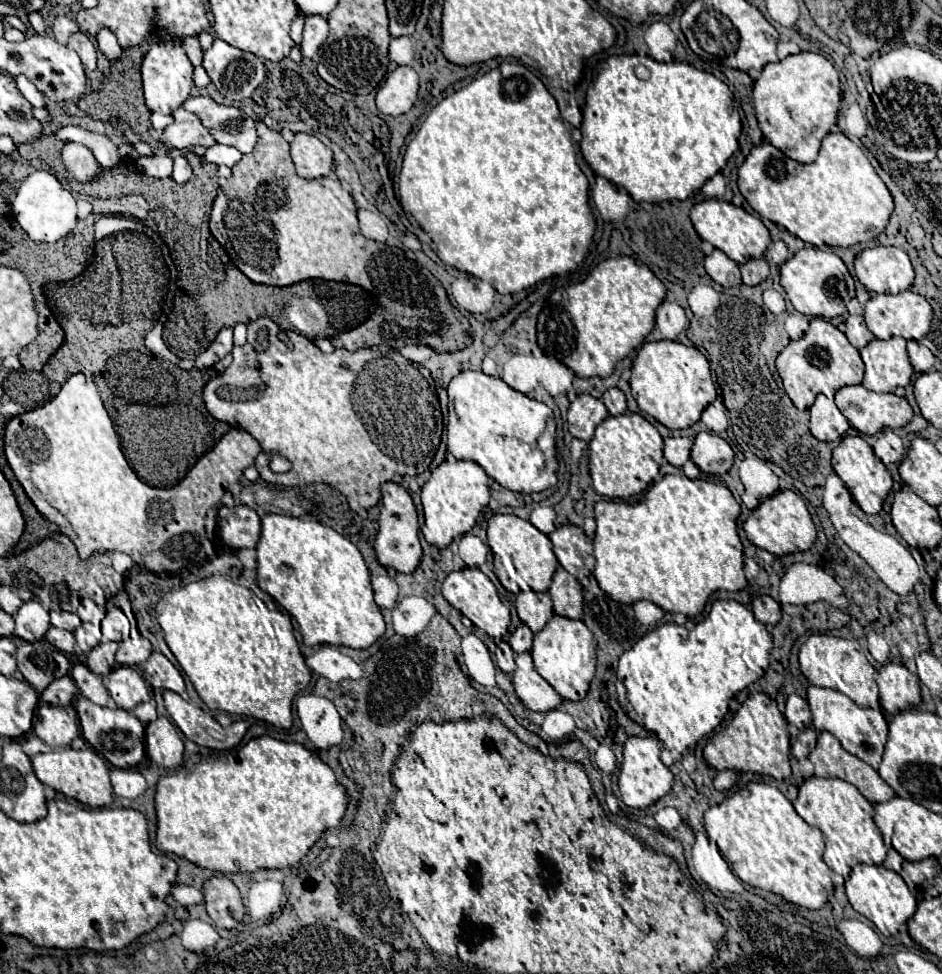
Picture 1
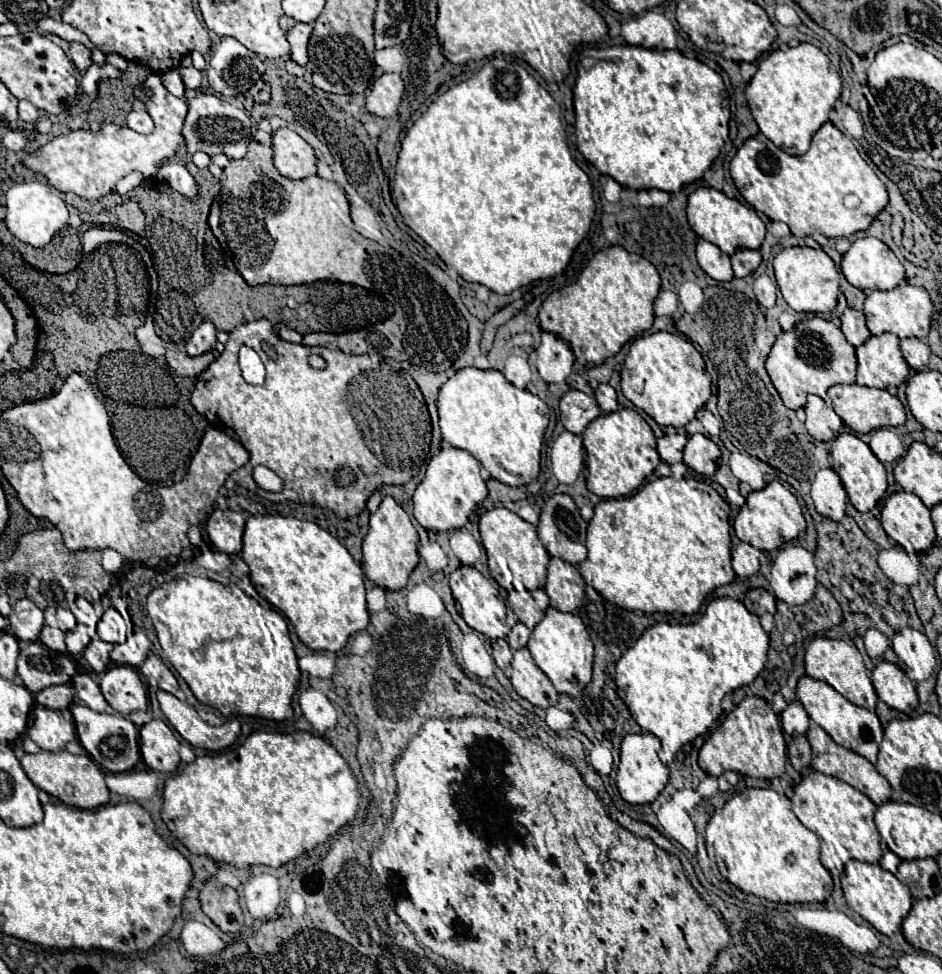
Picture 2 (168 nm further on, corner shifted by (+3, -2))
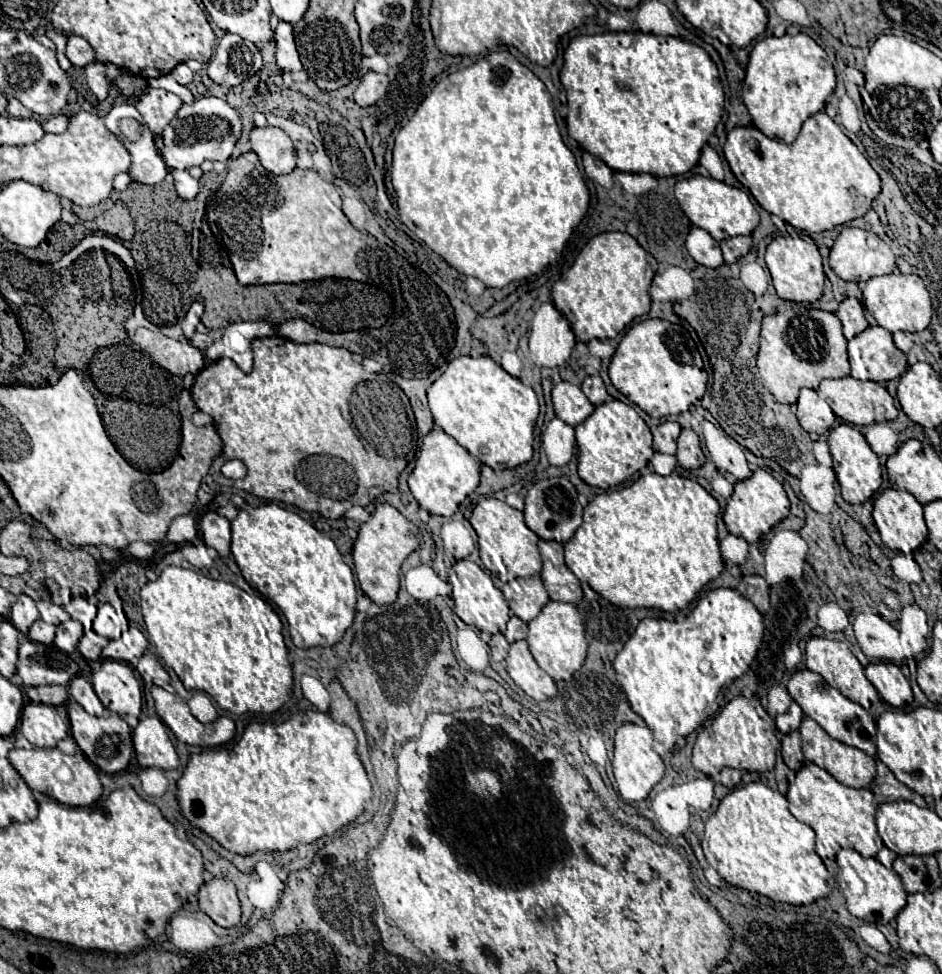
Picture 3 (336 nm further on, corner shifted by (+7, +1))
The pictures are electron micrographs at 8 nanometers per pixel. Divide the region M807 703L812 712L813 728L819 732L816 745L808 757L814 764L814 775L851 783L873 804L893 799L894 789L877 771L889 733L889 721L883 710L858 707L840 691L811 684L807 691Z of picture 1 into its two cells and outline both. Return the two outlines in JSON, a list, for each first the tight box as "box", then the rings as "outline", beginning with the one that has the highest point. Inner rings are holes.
[{"box":[807,685,889,770],"outline":[[[809,685],[807,703],[812,712],[813,728],[817,732],[828,731],[842,744],[842,748],[878,770],[889,733],[889,721],[883,710],[858,707],[850,697],[825,687]]]},{"box":[808,731,895,803],"outline":[[[828,731],[819,732],[816,745],[810,752],[808,759],[814,764],[814,775],[816,777],[838,778],[846,781],[846,783],[851,783],[870,803],[882,803],[895,797],[894,789],[884,782],[877,770],[858,759],[856,755],[844,750],[840,741]]]}]

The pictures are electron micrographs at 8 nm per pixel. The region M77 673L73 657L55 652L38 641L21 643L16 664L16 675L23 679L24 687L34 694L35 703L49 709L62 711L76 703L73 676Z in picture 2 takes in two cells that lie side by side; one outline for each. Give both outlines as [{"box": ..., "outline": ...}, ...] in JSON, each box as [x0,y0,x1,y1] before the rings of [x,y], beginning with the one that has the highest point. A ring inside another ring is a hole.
[{"box":[16,641,78,694],"outline":[[[38,641],[21,643],[16,664],[16,675],[23,679],[24,687],[31,694],[39,693],[39,691],[53,685],[72,684],[73,676],[76,674],[78,673],[73,657],[68,656],[68,654],[52,651],[52,649]]]},{"box":[34,685,76,711],"outline":[[[53,685],[34,694],[35,703],[49,709],[62,711],[76,703],[74,687],[68,685]]]}]

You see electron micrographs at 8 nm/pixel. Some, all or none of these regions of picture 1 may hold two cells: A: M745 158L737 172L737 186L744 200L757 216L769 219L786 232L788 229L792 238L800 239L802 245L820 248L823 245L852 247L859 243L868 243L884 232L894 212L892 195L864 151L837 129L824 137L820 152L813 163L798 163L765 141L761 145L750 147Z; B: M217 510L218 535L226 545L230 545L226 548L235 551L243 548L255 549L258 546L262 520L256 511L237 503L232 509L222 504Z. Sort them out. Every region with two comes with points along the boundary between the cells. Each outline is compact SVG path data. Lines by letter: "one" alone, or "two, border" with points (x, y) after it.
A: one
B: one

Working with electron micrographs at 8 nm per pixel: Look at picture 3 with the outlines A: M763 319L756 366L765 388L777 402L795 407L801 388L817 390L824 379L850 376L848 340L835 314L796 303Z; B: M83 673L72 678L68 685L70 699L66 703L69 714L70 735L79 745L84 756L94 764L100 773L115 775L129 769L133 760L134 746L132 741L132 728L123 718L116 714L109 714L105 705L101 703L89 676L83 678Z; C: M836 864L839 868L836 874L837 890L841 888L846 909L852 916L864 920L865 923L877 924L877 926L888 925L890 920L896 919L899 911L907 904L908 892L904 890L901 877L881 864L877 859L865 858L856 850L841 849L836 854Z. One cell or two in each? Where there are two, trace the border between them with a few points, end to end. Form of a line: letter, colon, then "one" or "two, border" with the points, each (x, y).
A: one
B: two, border (71, 698), (93, 715), (106, 716), (109, 714)
C: one

